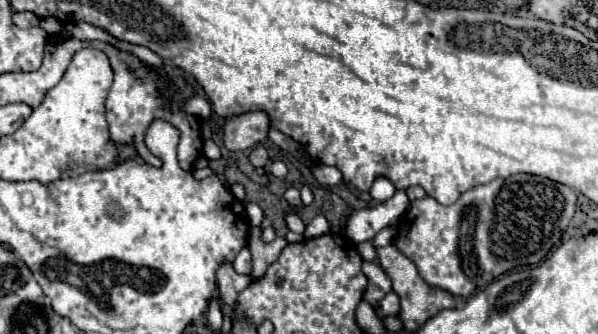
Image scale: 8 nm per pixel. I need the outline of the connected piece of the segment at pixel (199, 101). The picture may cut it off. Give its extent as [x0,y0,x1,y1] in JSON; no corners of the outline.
[185,94,211,118]

